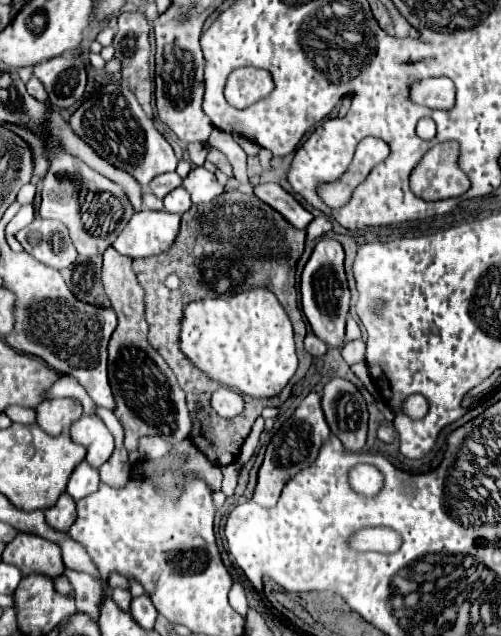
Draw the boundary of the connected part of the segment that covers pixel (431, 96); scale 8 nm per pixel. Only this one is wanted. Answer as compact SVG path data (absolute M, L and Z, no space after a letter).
M447 77L421 79L409 87L409 99L431 109L451 109L455 105L455 87Z

